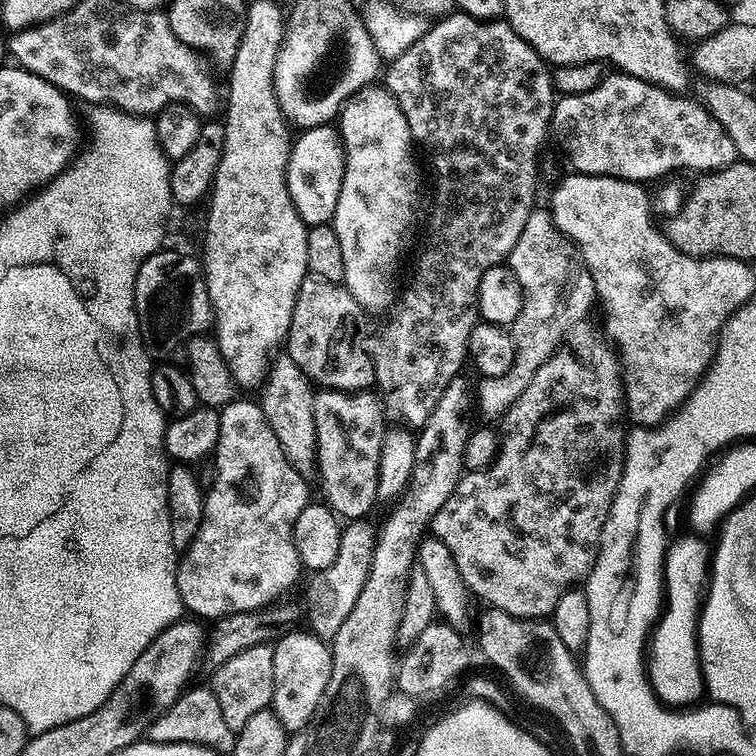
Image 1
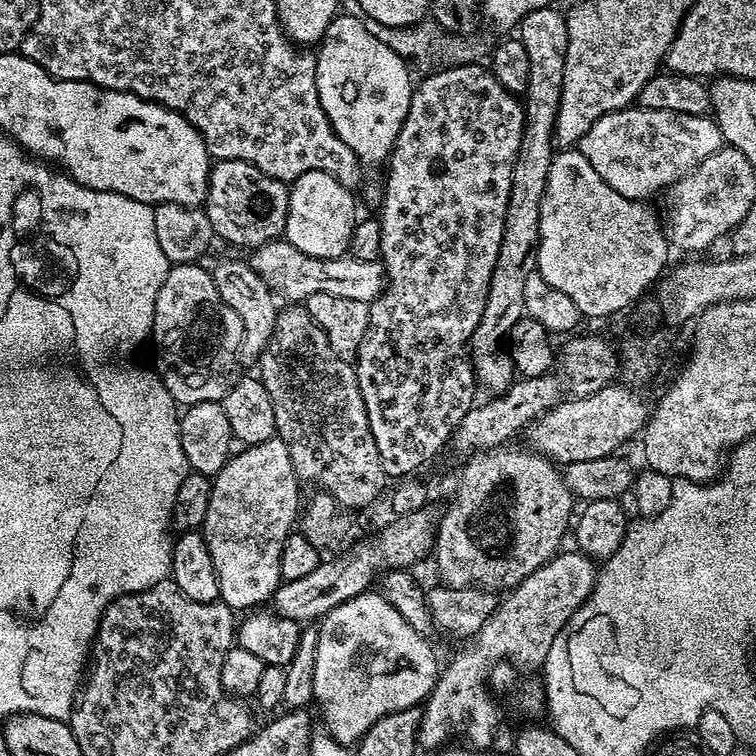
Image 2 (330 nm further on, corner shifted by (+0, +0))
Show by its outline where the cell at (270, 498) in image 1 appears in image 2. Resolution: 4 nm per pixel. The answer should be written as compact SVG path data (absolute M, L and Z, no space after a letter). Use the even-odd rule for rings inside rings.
M273 438L261 444L249 444L241 447L229 456L222 470L212 480L210 506L202 531L206 546L210 550L210 562L214 562L214 574L218 574L220 600L234 610L256 610L273 599L282 581L280 578L280 559L282 546L298 520L302 508L300 496L301 481L290 462L290 450L279 438Z

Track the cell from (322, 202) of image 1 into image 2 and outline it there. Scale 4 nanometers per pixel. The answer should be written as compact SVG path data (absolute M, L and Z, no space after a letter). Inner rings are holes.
M310 170L291 181L288 217L283 239L314 259L338 259L348 252L348 243L358 219L353 189L342 186L330 172Z

